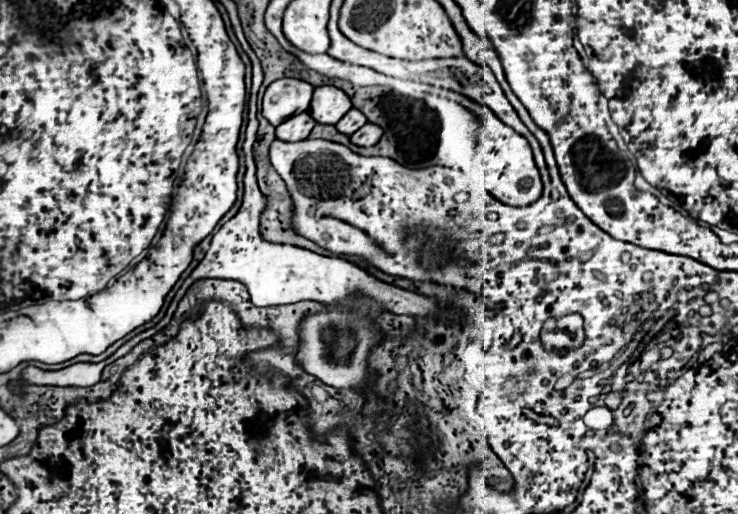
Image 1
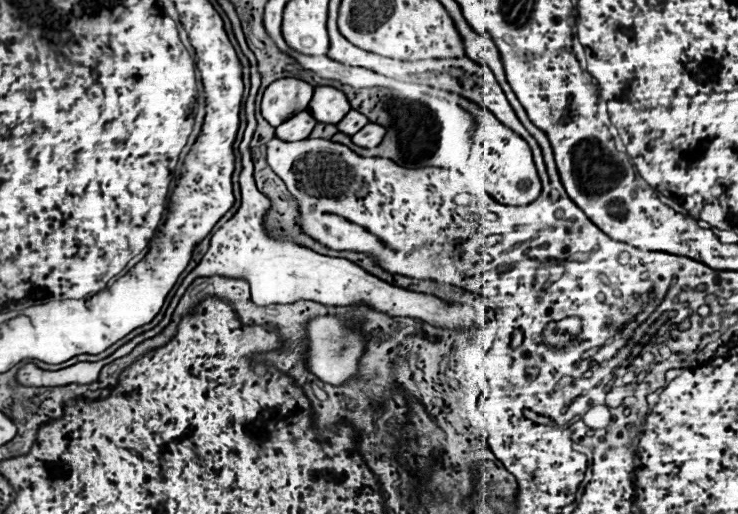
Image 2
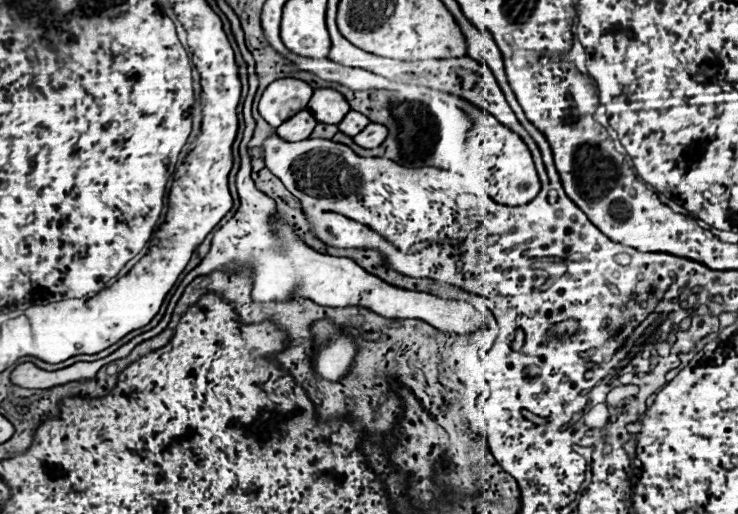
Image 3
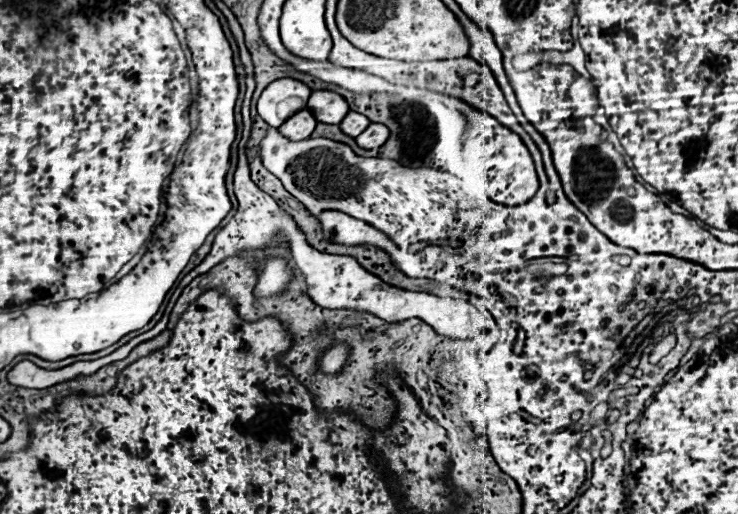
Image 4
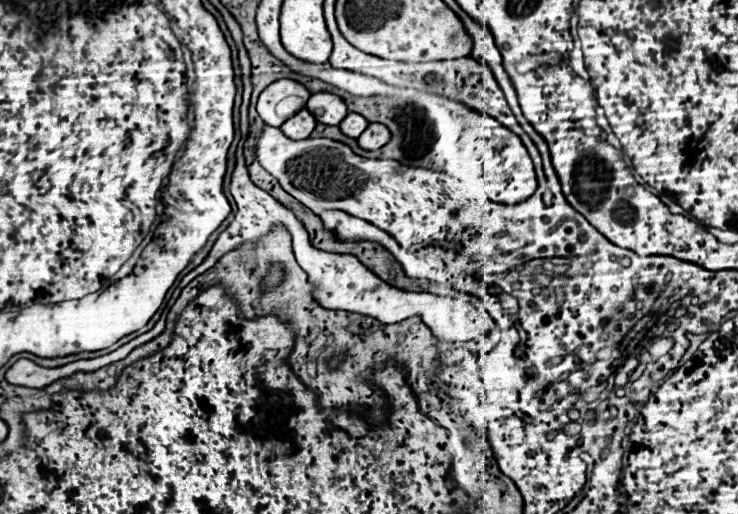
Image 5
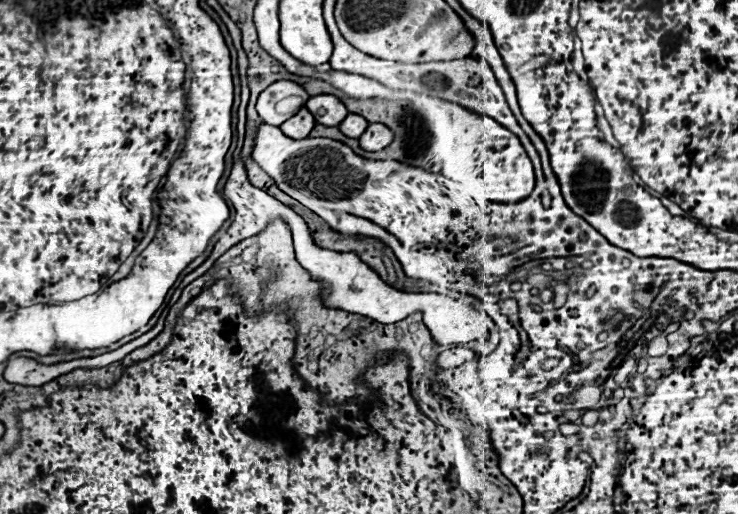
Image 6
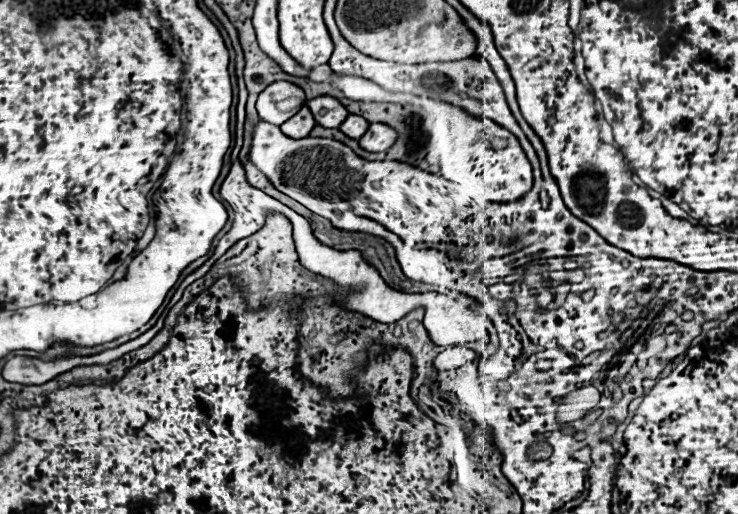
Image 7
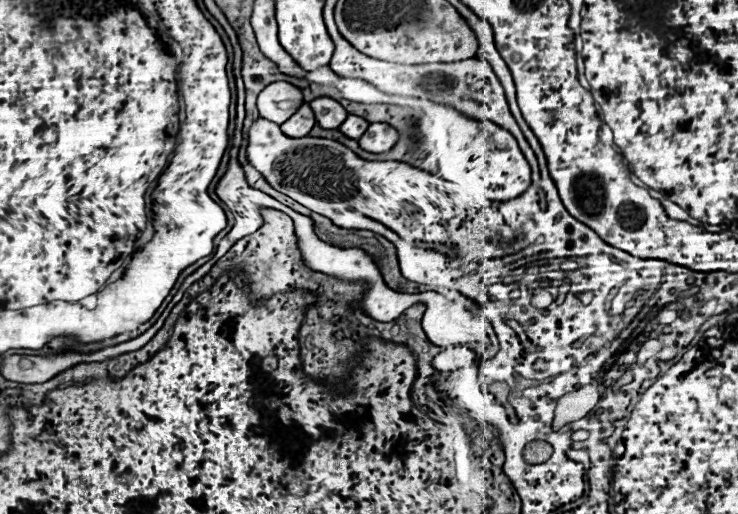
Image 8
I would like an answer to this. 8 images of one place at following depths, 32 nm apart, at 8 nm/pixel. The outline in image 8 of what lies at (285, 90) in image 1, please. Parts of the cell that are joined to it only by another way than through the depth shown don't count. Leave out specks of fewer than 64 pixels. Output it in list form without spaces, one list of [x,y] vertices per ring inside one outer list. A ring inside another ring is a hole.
[[[288,82],[268,84],[258,94],[260,118],[276,122],[276,124],[286,122],[302,104],[304,104],[302,90],[292,86],[292,84],[288,84]]]

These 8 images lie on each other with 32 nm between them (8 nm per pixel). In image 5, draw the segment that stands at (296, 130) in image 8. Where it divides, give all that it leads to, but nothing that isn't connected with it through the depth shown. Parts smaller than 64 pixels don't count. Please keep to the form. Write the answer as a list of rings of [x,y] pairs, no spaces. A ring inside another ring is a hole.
[[[306,108],[302,112],[294,114],[290,120],[286,120],[280,126],[284,136],[288,136],[290,140],[304,140],[312,134],[314,128],[316,128],[316,120],[314,120],[314,116],[310,116],[310,112],[306,112]]]

